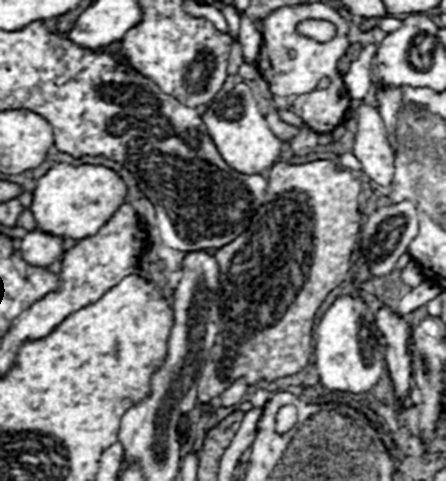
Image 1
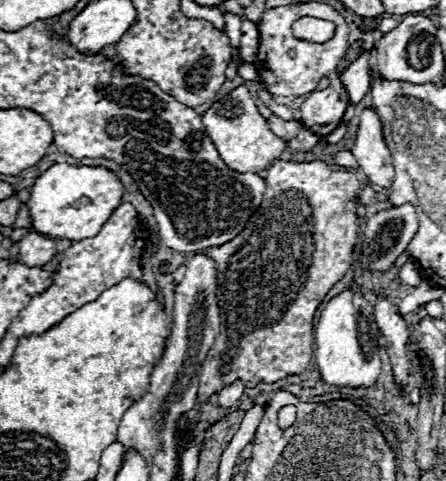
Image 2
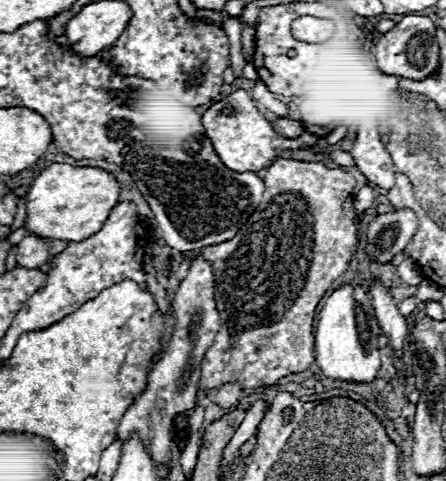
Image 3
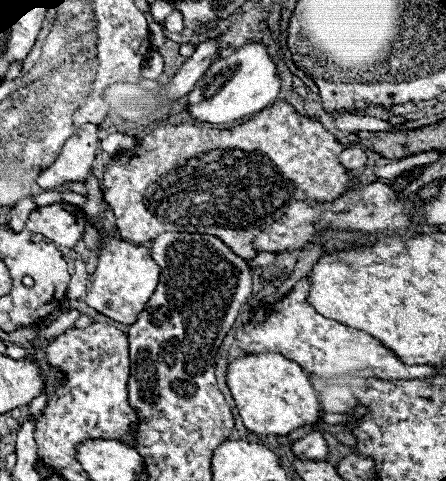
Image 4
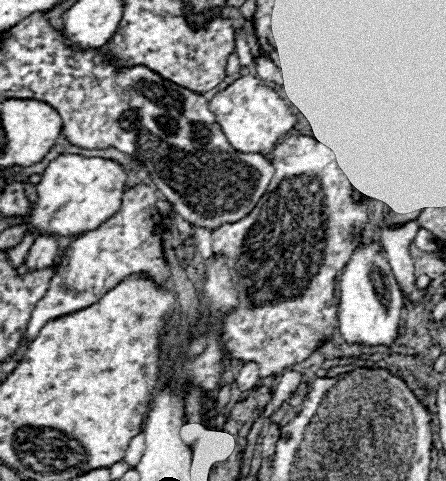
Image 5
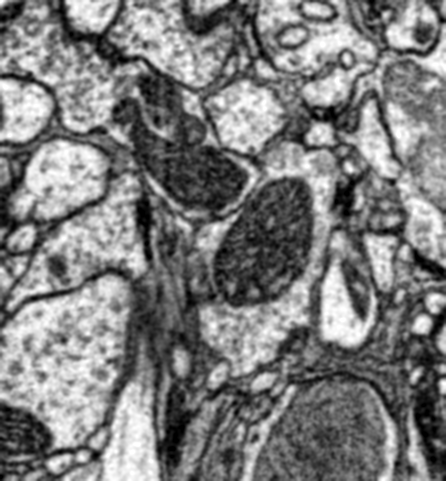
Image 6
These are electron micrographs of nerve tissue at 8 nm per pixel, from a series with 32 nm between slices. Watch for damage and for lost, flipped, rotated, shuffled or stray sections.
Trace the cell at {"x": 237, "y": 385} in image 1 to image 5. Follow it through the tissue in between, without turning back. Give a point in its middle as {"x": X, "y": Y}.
{"x": 250, "y": 376}

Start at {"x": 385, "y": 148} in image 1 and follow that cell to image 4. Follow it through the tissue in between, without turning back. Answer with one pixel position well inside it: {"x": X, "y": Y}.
{"x": 75, "y": 161}

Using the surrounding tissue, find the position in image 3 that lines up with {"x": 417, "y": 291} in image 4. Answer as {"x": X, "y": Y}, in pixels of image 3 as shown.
{"x": 79, "y": 380}

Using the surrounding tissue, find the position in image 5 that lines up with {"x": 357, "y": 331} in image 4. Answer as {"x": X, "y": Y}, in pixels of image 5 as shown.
{"x": 96, "y": 298}

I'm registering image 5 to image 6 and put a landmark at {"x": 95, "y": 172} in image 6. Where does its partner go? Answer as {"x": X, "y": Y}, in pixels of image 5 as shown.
{"x": 106, "y": 185}

